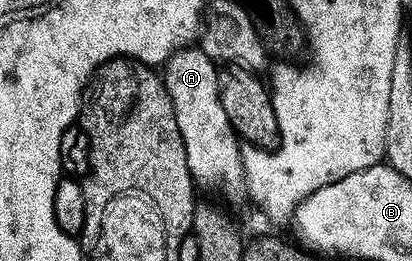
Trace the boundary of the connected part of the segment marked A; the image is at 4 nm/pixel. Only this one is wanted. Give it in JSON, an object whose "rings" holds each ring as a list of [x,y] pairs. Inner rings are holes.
{"rings":[[[199,46],[176,49],[162,68],[164,85],[170,94],[178,130],[186,146],[187,165],[197,185],[220,190],[236,202],[246,196],[245,179],[241,164],[240,142],[218,98],[217,63]]]}

